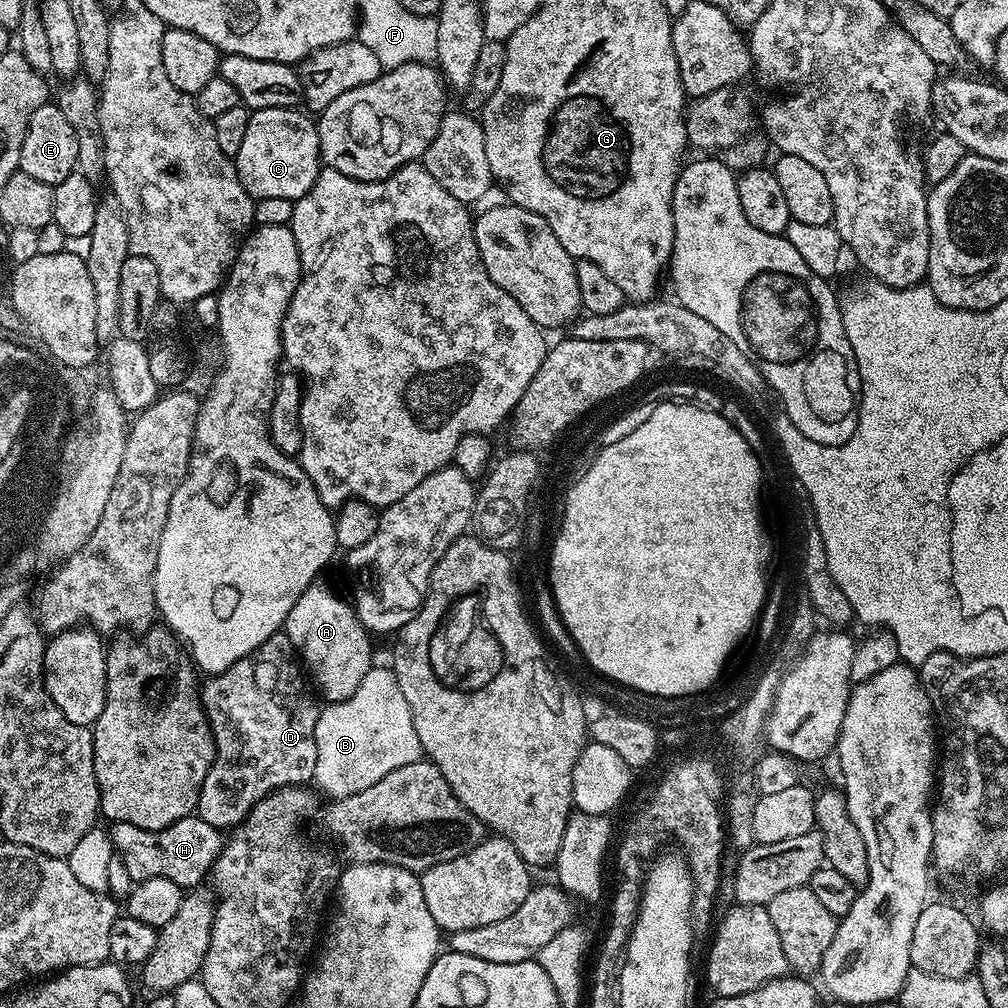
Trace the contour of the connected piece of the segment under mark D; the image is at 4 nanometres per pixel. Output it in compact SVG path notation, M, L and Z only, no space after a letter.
M284 630L275 632L246 658L234 662L234 666L216 676L208 676L205 681L200 688L200 707L203 708L212 731L216 756L200 787L198 815L210 822L210 826L232 830L243 824L256 803L266 799L270 793L279 788L307 785L315 777L318 762L316 723L320 717L321 705L316 704L312 697L313 689L306 679L296 647Z

